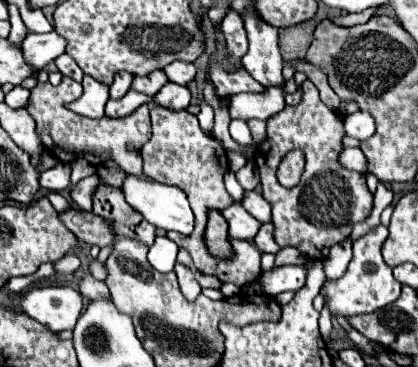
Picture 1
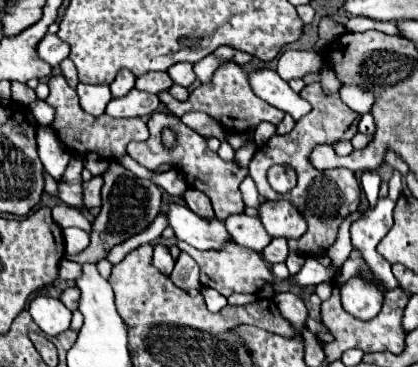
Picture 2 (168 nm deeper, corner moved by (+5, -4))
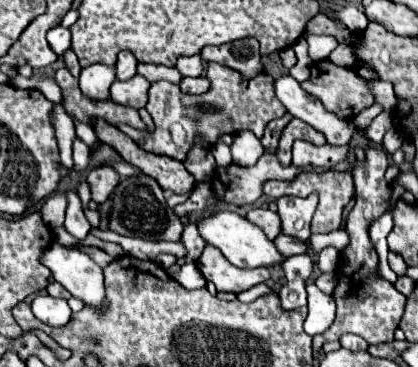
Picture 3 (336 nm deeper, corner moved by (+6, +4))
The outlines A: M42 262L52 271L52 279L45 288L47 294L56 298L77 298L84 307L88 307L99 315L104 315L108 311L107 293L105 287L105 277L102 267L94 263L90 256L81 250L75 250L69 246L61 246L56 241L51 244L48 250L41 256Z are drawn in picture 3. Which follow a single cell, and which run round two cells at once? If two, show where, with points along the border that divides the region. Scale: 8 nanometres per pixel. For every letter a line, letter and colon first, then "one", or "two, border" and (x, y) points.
A: two, border (52, 279), (60, 283), (72, 296)

